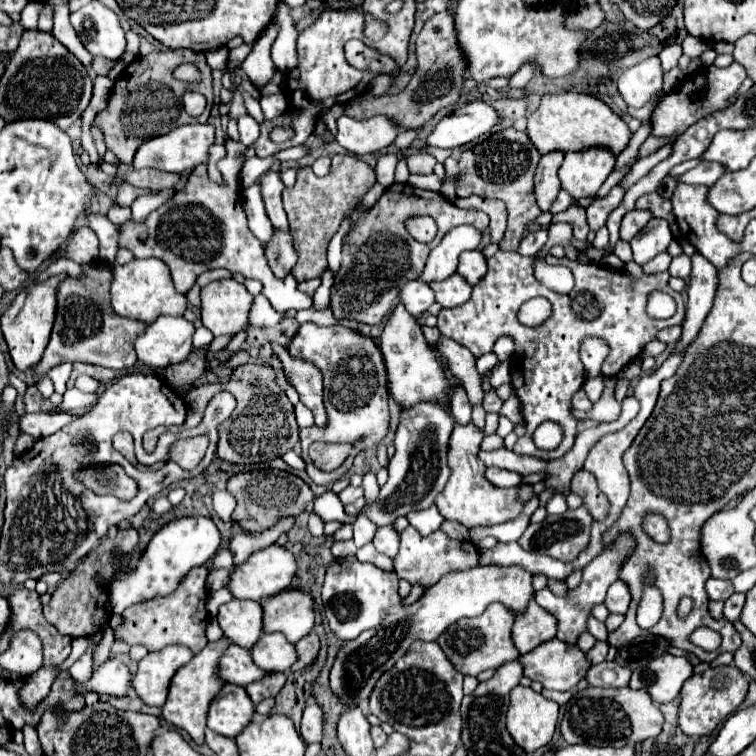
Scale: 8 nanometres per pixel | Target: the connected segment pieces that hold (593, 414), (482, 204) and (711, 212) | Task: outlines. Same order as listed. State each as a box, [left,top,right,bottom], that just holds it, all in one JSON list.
[[572,378,621,423],[457,196,507,242],[671,182,741,268]]

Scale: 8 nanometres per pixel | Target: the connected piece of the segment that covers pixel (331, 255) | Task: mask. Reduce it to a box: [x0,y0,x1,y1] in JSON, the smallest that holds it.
[327,213,350,272]

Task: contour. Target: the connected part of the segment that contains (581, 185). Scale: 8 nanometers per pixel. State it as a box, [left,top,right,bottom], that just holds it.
[559,150,615,200]

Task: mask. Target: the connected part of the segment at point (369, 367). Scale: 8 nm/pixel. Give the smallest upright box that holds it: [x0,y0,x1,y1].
[287,324,389,484]

